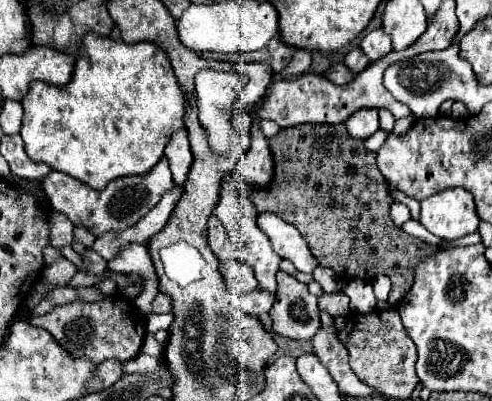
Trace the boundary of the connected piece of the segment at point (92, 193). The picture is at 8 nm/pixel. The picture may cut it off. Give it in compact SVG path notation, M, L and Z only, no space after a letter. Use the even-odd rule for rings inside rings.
M162 157L160 163L154 165L148 173L112 179L102 191L92 189L86 183L80 183L78 179L72 179L60 171L50 171L42 179L42 187L50 199L50 205L58 213L64 213L74 225L84 225L98 237L106 231L122 231L138 223L160 201L160 197L174 187L174 181L166 157Z

